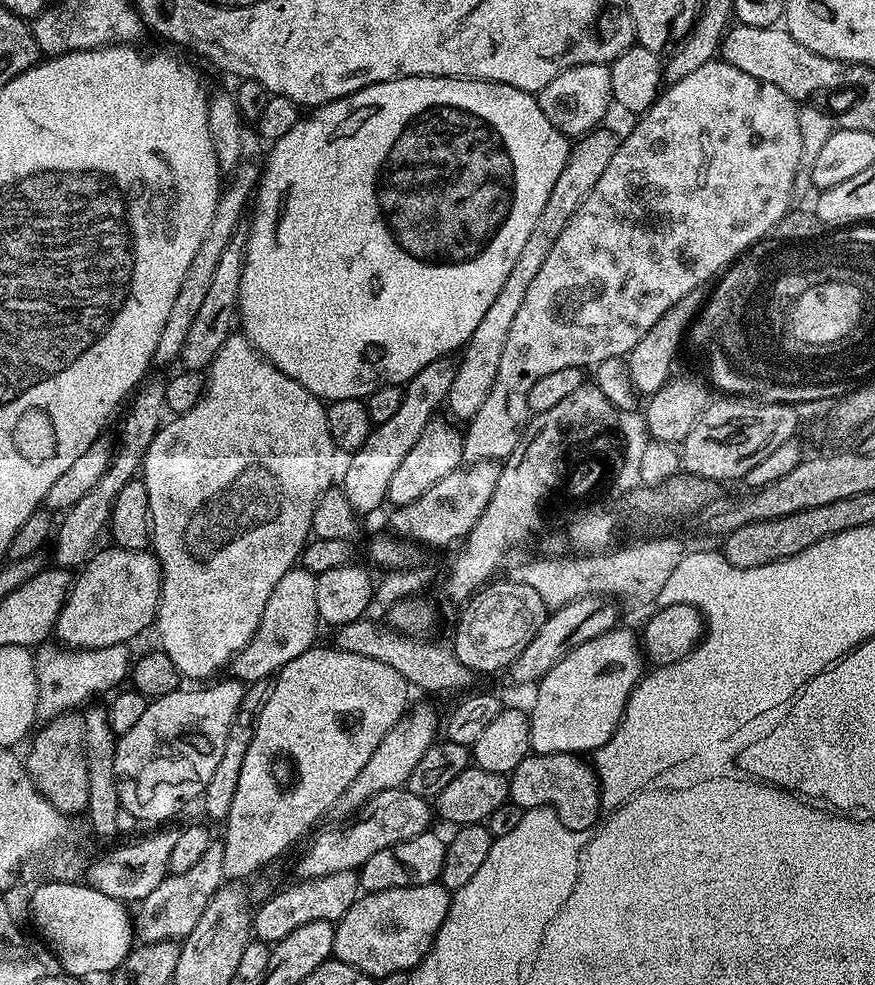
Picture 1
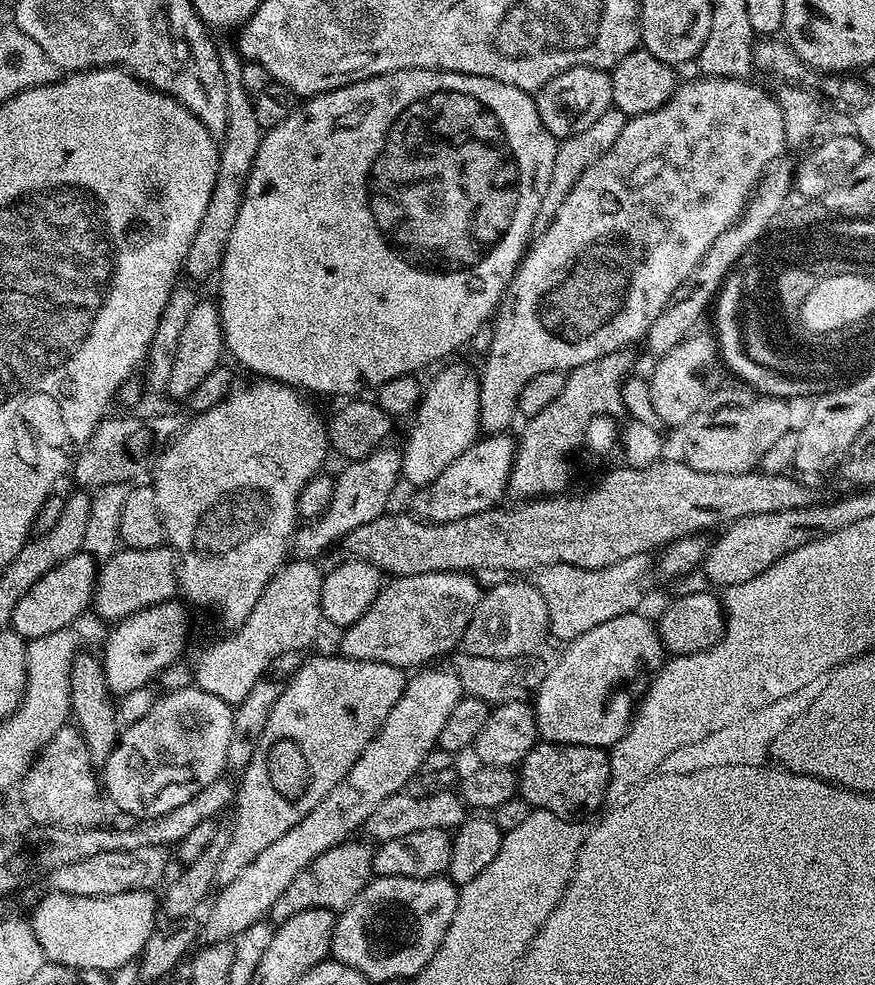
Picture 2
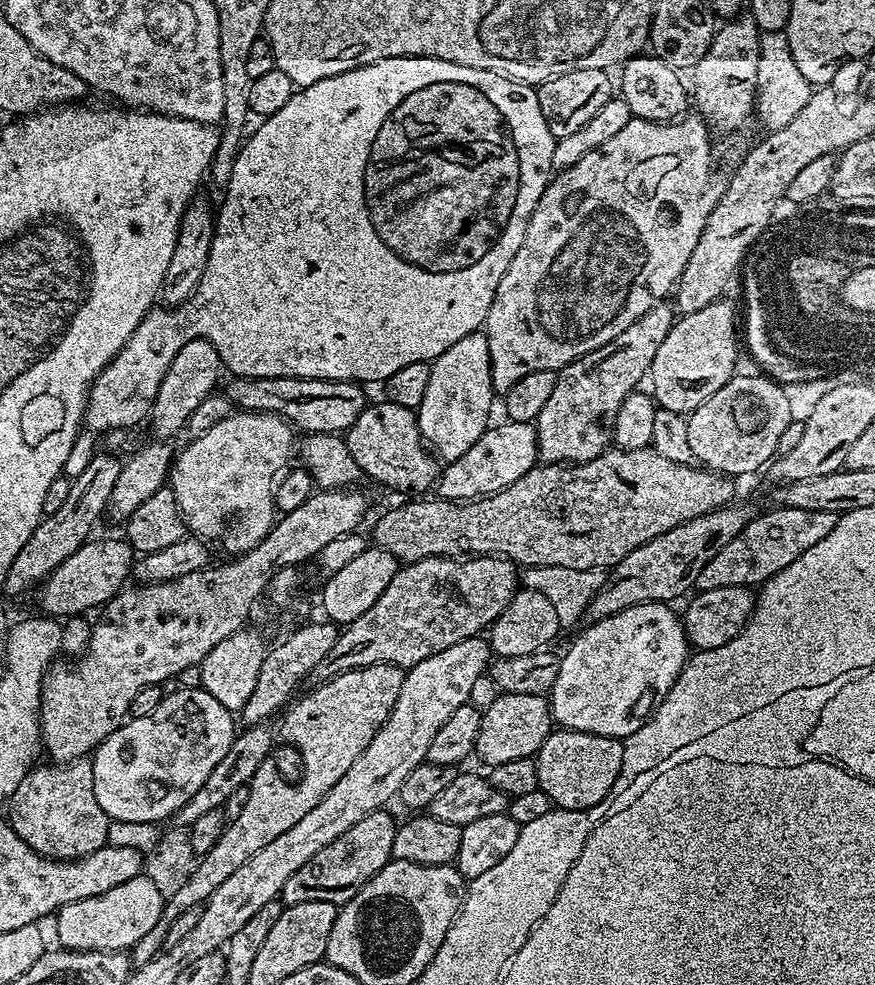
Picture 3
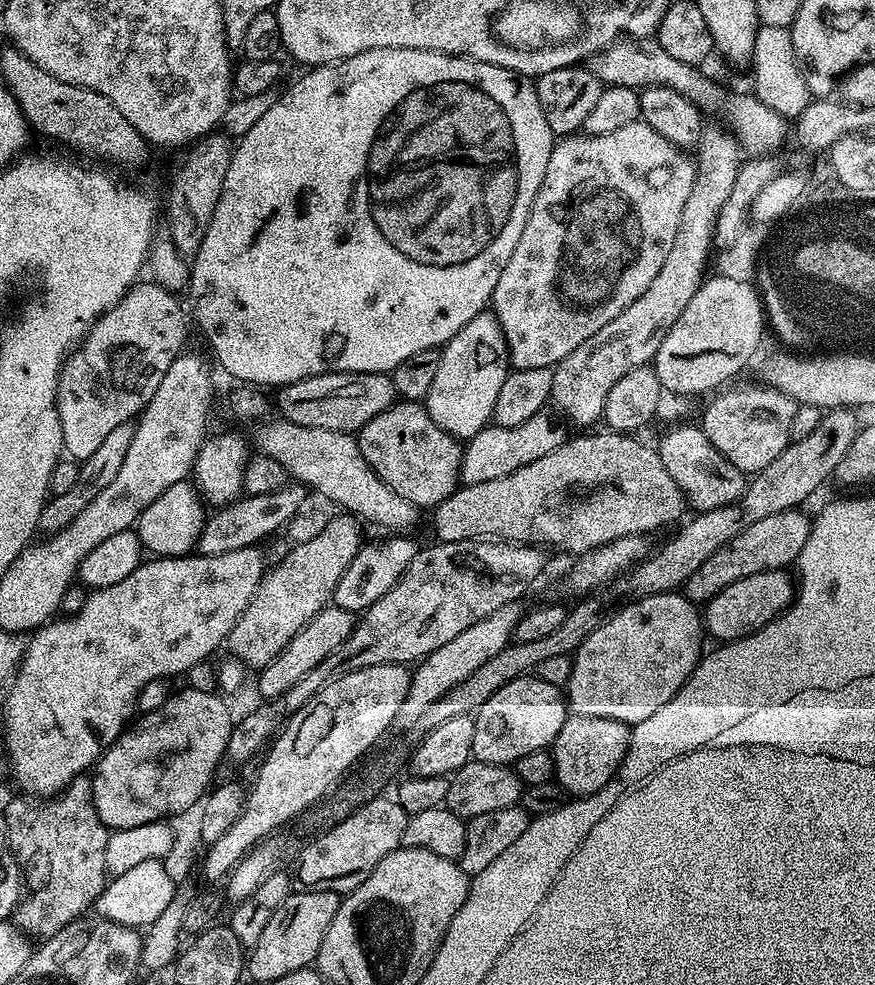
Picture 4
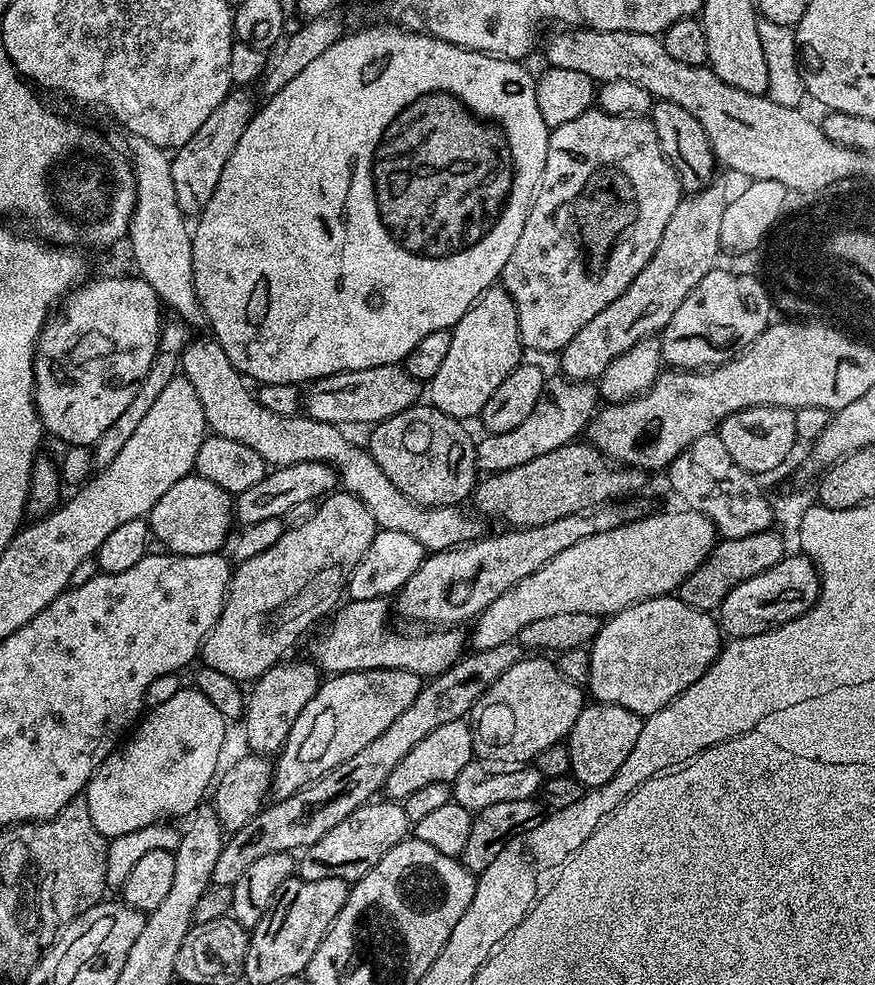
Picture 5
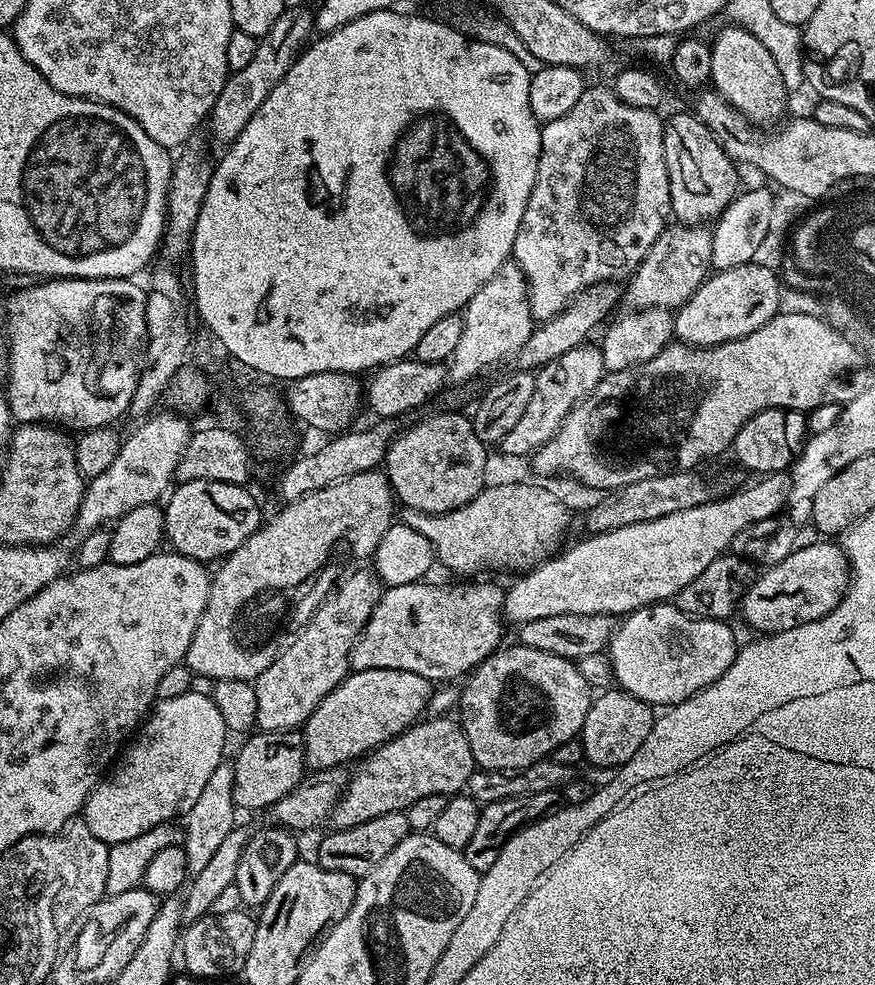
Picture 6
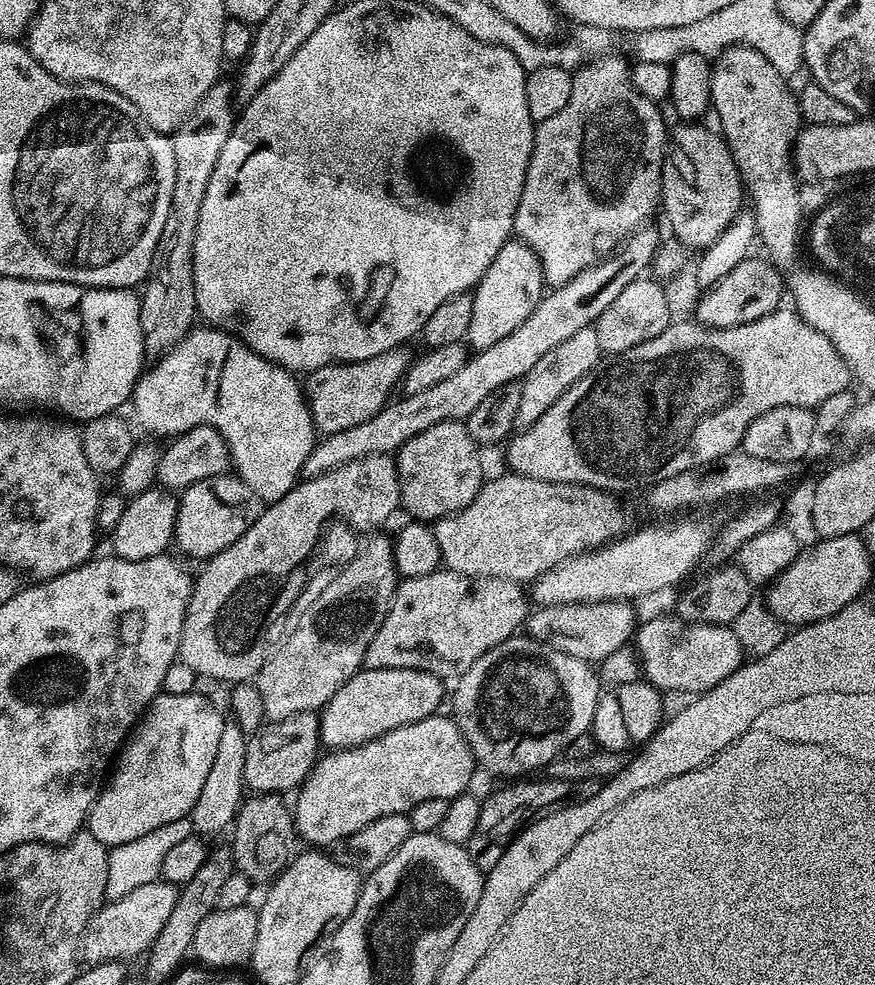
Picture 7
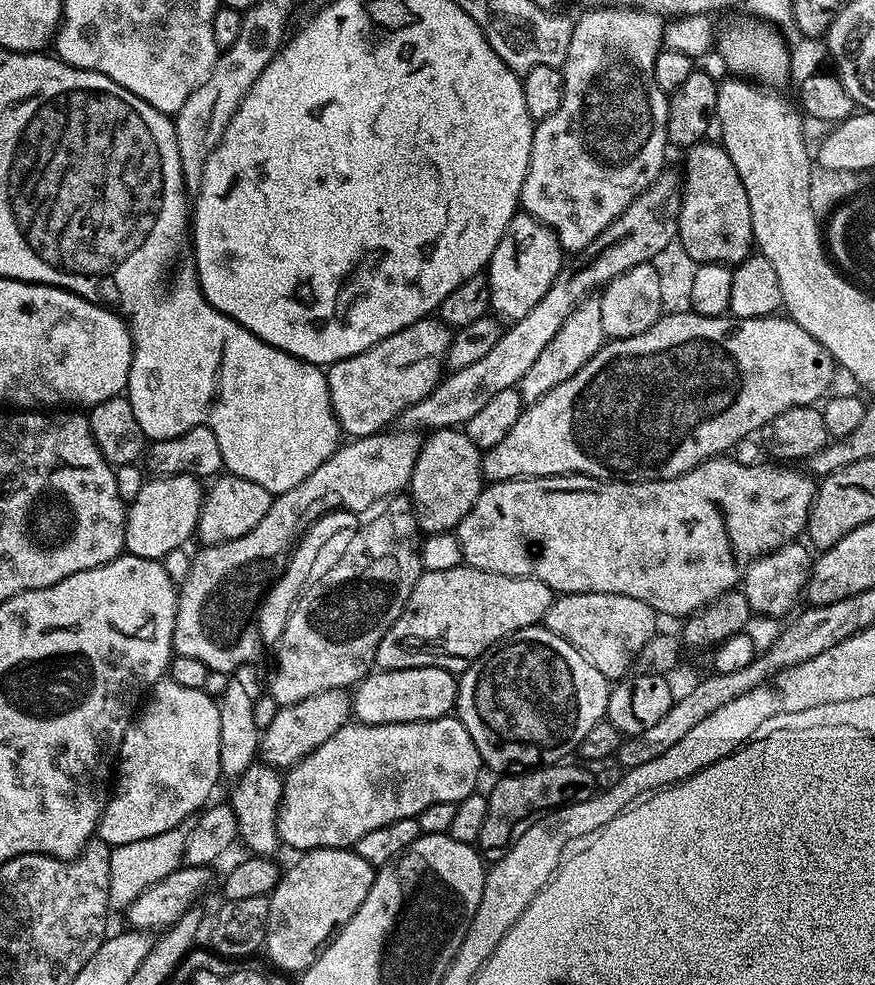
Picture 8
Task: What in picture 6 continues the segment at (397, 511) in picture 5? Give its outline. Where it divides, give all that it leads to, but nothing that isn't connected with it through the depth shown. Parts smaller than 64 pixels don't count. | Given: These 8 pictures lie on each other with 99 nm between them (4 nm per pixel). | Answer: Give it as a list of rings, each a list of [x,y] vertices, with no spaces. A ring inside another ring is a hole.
[[[489,483],[473,500],[466,502],[466,506],[458,506],[458,510],[430,514],[404,508],[402,514],[402,523],[424,535],[426,542],[430,542],[433,557],[439,563],[441,560],[450,571],[457,572],[460,578],[469,577],[466,575],[470,572],[484,572],[487,568],[509,568],[516,572],[512,574],[523,574],[557,555],[568,532],[567,506],[550,489],[540,484]]]

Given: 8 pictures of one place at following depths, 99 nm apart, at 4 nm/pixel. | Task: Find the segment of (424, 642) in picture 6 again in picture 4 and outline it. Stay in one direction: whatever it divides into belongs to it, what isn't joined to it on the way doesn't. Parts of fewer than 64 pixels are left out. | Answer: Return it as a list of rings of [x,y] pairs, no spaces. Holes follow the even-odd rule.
[[[329,606],[314,614],[314,618],[310,618],[310,622],[306,622],[306,626],[302,626],[302,630],[298,630],[298,634],[290,638],[290,642],[286,642],[280,653],[267,666],[259,669],[260,681],[257,682],[256,688],[264,695],[261,697],[271,702],[286,694],[286,690],[290,690],[290,686],[294,686],[294,682],[301,680],[305,674],[310,674],[310,670],[314,670],[318,662],[330,658],[332,651],[342,642],[346,642],[353,627],[353,613],[341,608]]]

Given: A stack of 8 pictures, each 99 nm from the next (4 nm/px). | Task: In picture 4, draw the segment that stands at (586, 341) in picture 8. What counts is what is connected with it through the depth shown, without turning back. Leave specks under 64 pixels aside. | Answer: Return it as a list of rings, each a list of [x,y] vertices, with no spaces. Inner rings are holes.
[[[547,411],[539,412],[534,414],[534,418],[526,418],[522,426],[495,430],[496,432],[492,432],[491,427],[486,427],[470,437],[463,445],[464,457],[460,463],[461,481],[464,484],[477,484],[490,482],[490,478],[506,478],[506,474],[522,470],[522,466],[543,458],[546,454],[550,454],[550,450],[558,450],[558,446],[562,446],[566,439],[565,425],[555,424],[548,415]]]

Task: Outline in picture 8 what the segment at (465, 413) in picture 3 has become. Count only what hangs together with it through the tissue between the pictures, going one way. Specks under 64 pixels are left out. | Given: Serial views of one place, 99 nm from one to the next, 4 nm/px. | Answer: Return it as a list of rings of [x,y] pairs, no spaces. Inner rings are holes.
[[[517,211],[510,226],[506,226],[498,246],[494,246],[494,254],[486,269],[491,311],[508,322],[521,320],[523,316],[530,314],[530,310],[534,310],[534,306],[542,302],[546,290],[550,290],[554,278],[558,278],[565,260],[566,253],[556,234],[527,212]]]

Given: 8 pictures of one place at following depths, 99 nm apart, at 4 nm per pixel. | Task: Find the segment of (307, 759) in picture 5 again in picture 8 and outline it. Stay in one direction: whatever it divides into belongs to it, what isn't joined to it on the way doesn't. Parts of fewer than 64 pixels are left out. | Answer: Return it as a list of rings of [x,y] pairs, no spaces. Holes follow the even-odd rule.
[[[385,668],[382,674],[369,674],[355,685],[355,691],[351,693],[352,716],[362,724],[409,724],[437,720],[455,709],[457,687],[457,677],[445,668]]]

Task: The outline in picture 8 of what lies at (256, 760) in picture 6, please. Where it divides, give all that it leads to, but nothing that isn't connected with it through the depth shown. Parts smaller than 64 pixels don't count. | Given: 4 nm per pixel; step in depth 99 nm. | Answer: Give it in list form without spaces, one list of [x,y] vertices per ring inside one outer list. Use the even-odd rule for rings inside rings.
[[[345,689],[322,690],[322,694],[310,694],[297,704],[286,704],[277,707],[274,722],[260,733],[259,759],[268,767],[277,770],[293,768],[306,754],[310,754],[330,734],[334,734],[343,724],[349,723],[352,716],[352,697]]]

